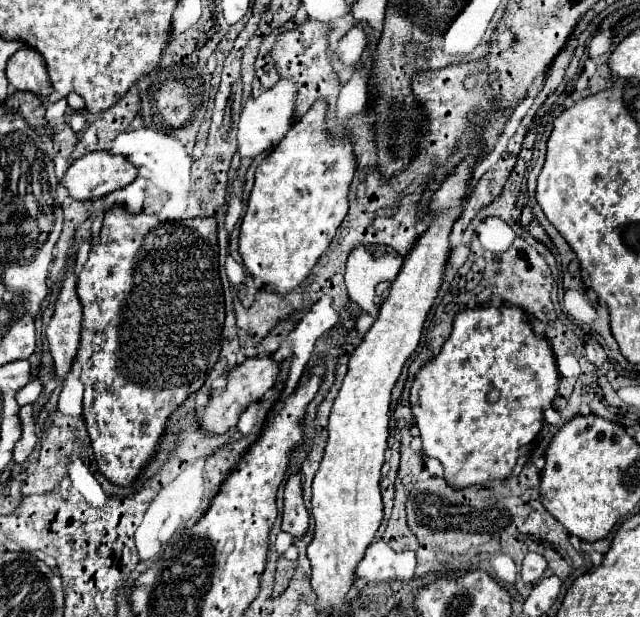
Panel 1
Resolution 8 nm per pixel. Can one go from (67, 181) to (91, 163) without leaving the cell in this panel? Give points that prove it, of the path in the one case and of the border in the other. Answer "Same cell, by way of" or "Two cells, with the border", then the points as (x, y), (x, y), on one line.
Same cell, by way of (84, 179)

